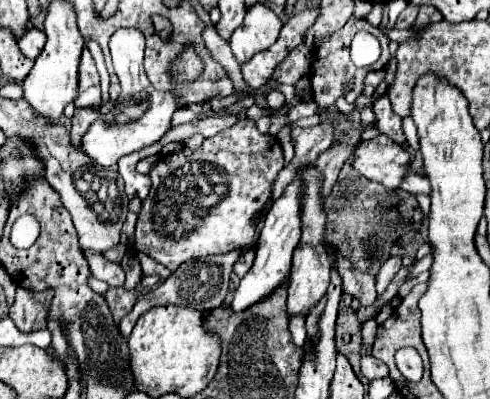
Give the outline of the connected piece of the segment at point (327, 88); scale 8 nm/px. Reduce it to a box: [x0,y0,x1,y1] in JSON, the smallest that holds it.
[310,18,390,112]

